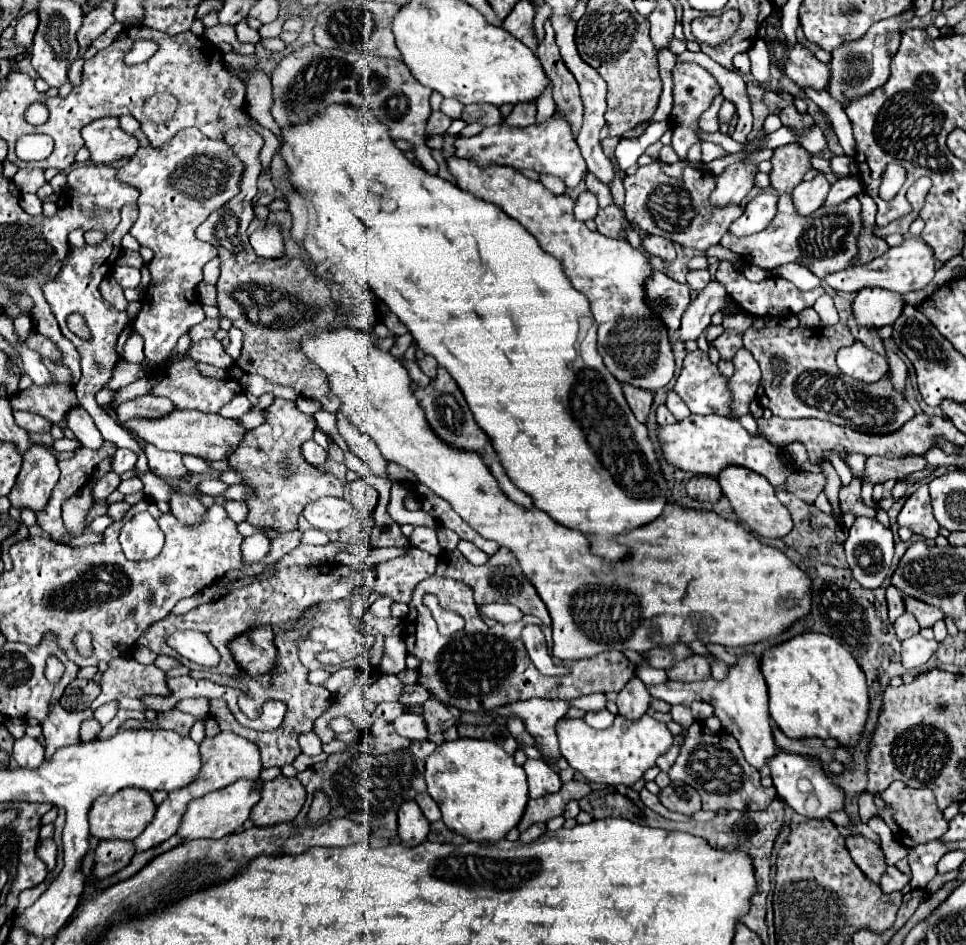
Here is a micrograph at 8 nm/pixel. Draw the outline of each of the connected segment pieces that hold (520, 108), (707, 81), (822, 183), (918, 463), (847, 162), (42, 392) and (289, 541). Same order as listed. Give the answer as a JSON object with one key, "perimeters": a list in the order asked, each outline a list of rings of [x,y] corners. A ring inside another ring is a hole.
{"perimeters":[[[[519,102],[513,112],[505,118],[505,124],[509,126],[531,126],[535,124],[537,118],[537,108],[531,102]]],[[[675,64],[673,68],[673,110],[671,110],[671,126],[673,126],[673,142],[671,146],[679,154],[681,160],[685,160],[687,150],[693,144],[699,144],[701,138],[697,134],[699,128],[699,116],[711,106],[713,98],[721,92],[717,80],[699,64]]],[[[819,174],[811,182],[801,182],[791,194],[797,214],[799,216],[809,216],[817,208],[821,208],[827,192],[829,192],[829,182],[823,174]]],[[[869,456],[865,462],[865,470],[863,476],[859,476],[861,482],[869,482],[869,484],[883,484],[887,480],[901,480],[903,476],[923,470],[923,458],[921,456],[903,456],[897,460],[889,460],[889,458],[879,458],[879,456]]],[[[843,154],[843,156],[835,158],[835,160],[831,160],[831,168],[833,168],[835,174],[839,174],[839,176],[843,178],[843,176],[849,174],[849,166],[851,166],[851,162],[853,162],[853,158],[847,156],[847,154]]],[[[33,384],[27,390],[17,392],[9,398],[13,410],[29,410],[35,414],[45,416],[53,424],[61,424],[67,408],[71,404],[79,404],[75,400],[73,388],[51,388],[51,386],[37,386]]],[[[293,530],[289,534],[283,534],[277,540],[271,540],[271,552],[269,552],[269,556],[261,564],[255,564],[251,570],[247,570],[247,576],[261,574],[267,566],[271,566],[273,562],[277,562],[283,554],[287,554],[289,550],[293,550],[295,546],[299,546],[299,538],[301,538],[301,532],[299,530]]]]}

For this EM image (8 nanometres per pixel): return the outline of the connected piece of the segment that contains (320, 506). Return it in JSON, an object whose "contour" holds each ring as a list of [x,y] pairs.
{"contour":[[[319,498],[303,510],[303,516],[313,528],[323,532],[343,530],[355,520],[355,508],[343,498]]]}

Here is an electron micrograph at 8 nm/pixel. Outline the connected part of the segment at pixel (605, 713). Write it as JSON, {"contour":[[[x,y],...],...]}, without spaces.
{"contour":[[[609,710],[587,712],[587,714],[583,716],[583,720],[585,720],[589,726],[593,726],[593,728],[607,728],[607,726],[613,724],[613,718],[615,718],[615,716],[613,716]]]}

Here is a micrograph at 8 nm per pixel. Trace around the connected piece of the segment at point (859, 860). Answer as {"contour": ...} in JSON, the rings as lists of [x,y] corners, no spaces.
{"contour":[[[849,836],[847,838],[847,850],[853,856],[853,862],[863,870],[863,874],[873,882],[879,884],[881,876],[887,868],[885,864],[885,856],[879,844],[863,838],[863,836]]]}

